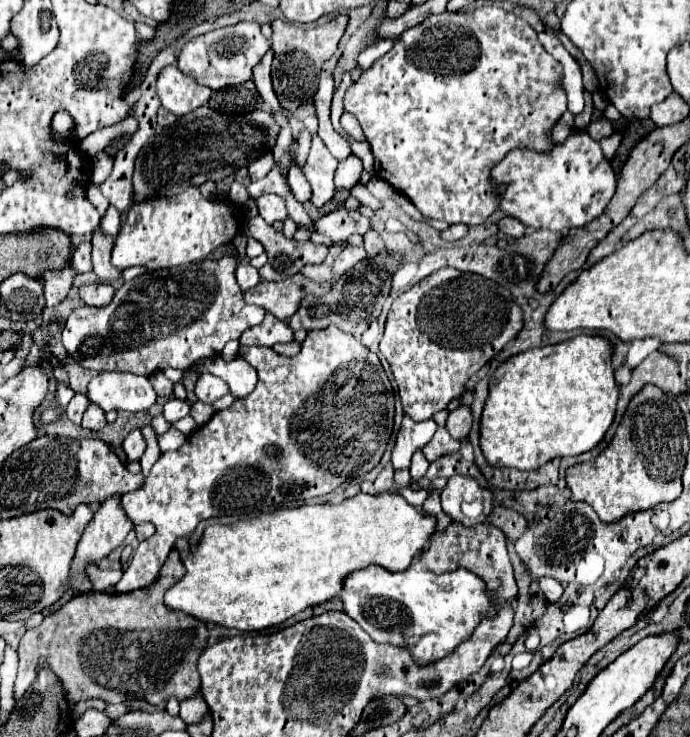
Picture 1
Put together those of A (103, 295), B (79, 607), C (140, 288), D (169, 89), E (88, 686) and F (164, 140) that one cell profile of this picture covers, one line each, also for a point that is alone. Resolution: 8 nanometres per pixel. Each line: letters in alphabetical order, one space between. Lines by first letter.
A
B E
C
D
F

